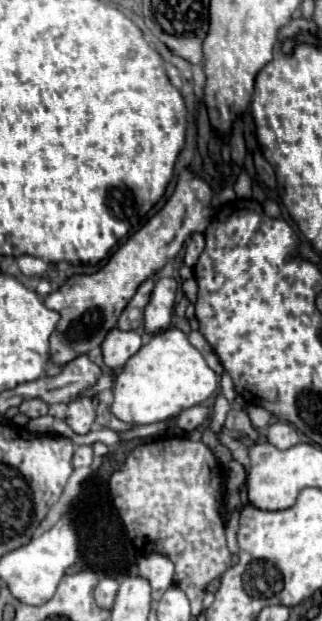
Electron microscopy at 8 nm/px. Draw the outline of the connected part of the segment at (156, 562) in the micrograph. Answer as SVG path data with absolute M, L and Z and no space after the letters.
M150 553L140 557L138 561L138 575L146 577L152 585L152 597L160 599L168 587L172 587L174 565L168 557L160 553Z

